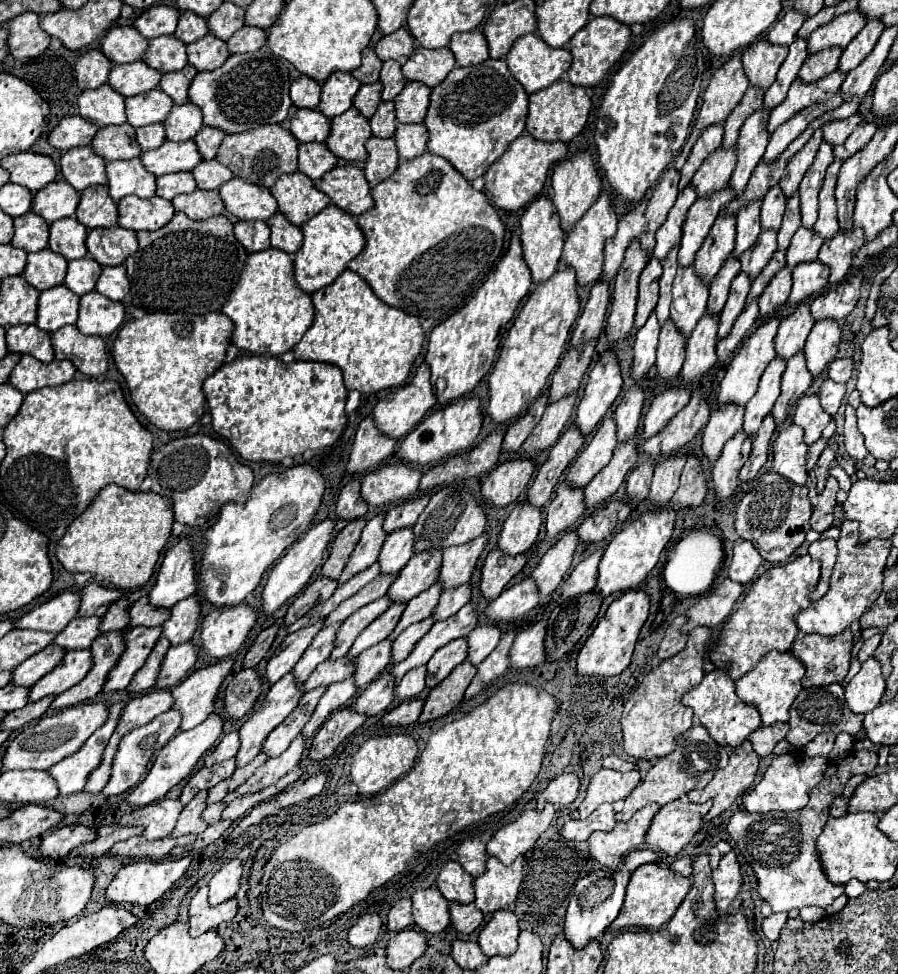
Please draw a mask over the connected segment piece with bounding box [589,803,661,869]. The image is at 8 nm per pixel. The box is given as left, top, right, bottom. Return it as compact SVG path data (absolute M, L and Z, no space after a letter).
M651 803L643 809L639 809L639 813L635 813L635 817L631 817L631 821L627 821L627 823L619 821L613 831L593 833L589 837L591 857L609 869L617 869L621 865L621 861L625 859L625 855L631 853L631 849L645 843L647 831L659 809L661 807L657 803Z

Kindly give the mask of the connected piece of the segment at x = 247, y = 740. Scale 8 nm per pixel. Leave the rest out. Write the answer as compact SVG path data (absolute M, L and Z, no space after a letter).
M287 673L287 677L281 677L267 691L259 709L239 729L241 747L235 755L237 767L247 765L261 751L265 737L295 709L301 695L303 693L299 689L299 683L295 683L291 673Z

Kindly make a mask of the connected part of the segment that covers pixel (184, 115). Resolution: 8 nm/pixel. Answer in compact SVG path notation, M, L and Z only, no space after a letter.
M193 103L173 105L165 121L165 133L169 141L193 139L201 127L203 127L203 115L201 115L201 109Z

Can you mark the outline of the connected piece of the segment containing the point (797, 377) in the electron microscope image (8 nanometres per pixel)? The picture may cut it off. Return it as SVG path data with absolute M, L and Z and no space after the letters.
M803 353L791 357L791 361L787 361L787 369L781 377L781 395L771 411L777 425L783 425L787 421L791 405L797 405L797 401L809 389L811 381L813 381L813 377L811 377L811 373L807 373L807 367L803 365Z

